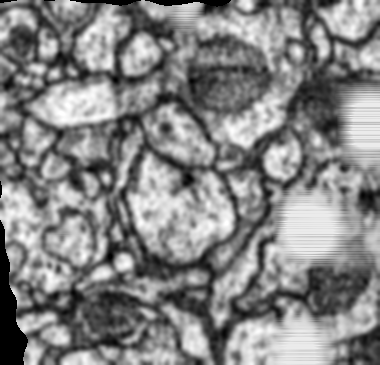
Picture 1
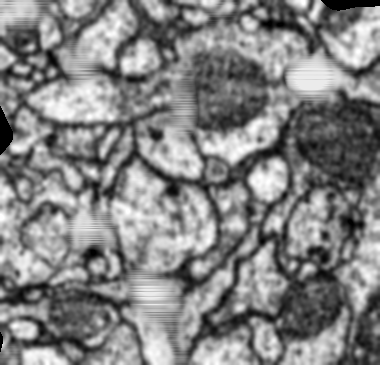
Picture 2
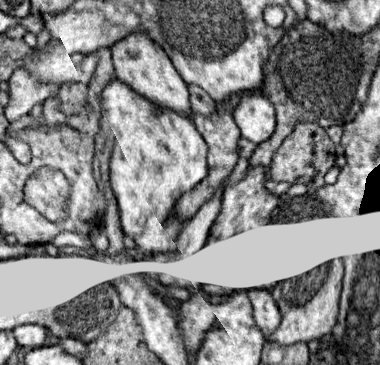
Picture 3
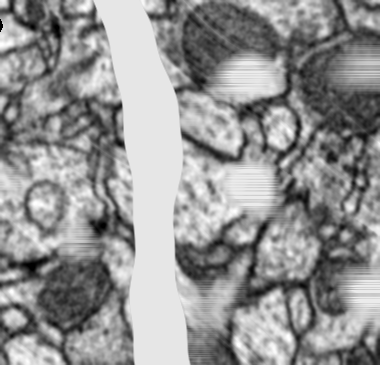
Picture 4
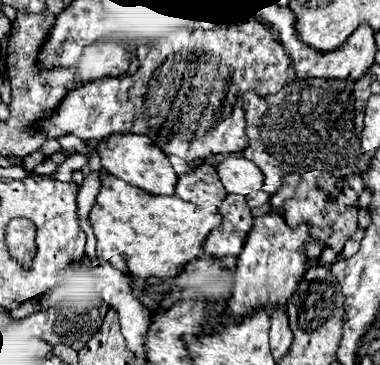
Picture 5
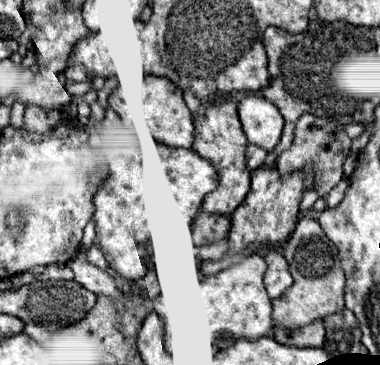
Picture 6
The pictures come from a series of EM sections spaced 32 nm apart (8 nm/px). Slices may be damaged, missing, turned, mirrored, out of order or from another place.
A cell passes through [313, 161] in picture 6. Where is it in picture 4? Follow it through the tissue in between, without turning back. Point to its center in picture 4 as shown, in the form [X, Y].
[324, 174]

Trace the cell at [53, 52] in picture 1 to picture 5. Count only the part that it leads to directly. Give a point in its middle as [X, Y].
[1, 27]

